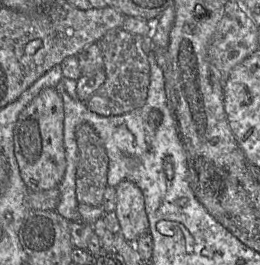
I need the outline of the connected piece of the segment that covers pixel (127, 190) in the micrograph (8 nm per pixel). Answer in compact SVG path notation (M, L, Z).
M122 181L116 186L116 208L120 234L130 243L149 232L149 221L145 210L144 197L137 185Z

